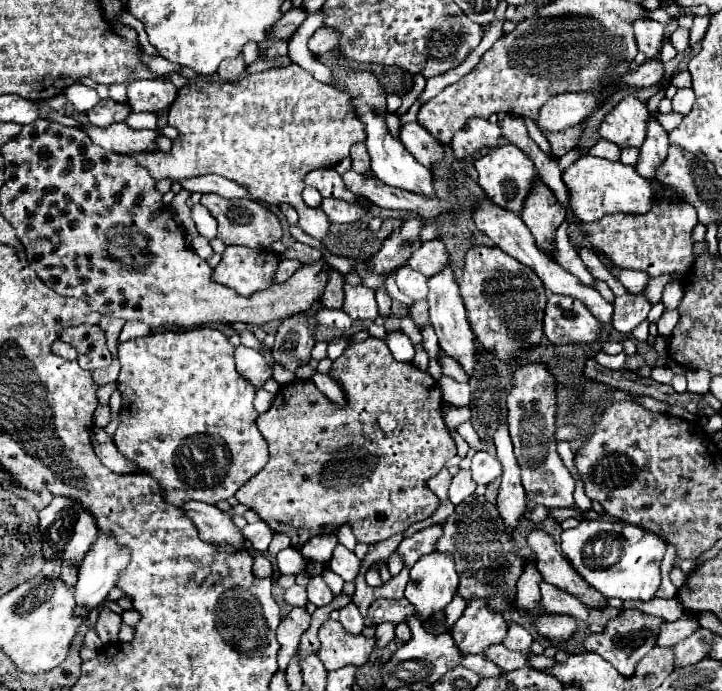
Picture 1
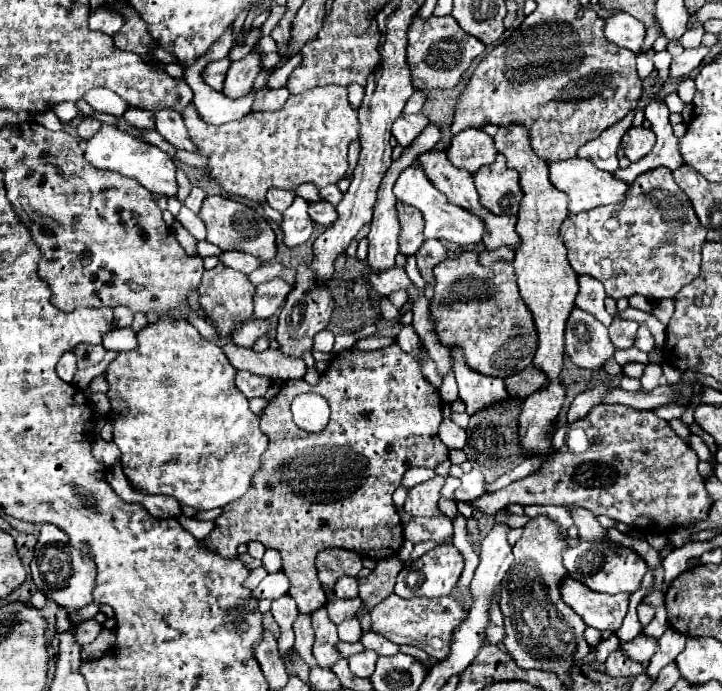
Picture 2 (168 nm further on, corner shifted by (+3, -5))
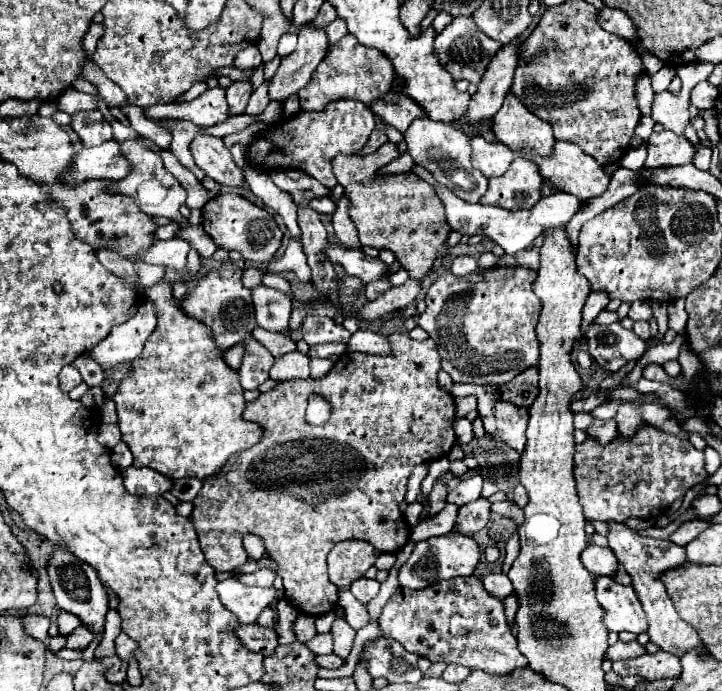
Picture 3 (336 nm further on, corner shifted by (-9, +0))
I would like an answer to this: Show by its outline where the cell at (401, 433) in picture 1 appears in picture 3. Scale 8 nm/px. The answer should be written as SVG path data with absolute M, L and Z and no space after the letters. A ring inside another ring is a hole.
M390 334L388 342L390 342L392 350L386 356L376 356L376 354L366 354L366 352L344 352L338 358L338 362L334 364L334 368L324 378L320 378L320 380L314 380L314 378L284 380L274 390L264 392L264 394L260 394L258 400L246 404L244 418L262 424L266 428L266 434L250 450L244 450L244 452L232 456L226 462L228 466L224 466L216 476L204 480L204 486L198 492L196 500L194 500L194 512L190 516L192 522L194 522L194 528L196 528L198 540L200 540L200 548L204 552L206 560L210 562L210 566L216 572L236 570L240 564L246 564L248 556L246 556L246 550L242 548L242 536L246 532L258 534L264 540L264 544L266 544L266 552L270 552L270 556L278 564L278 574L284 580L286 600L292 602L304 614L320 616L320 614L332 612L338 606L338 588L328 580L328 572L326 572L326 556L328 556L328 552L332 550L334 544L338 544L342 540L364 540L364 542L370 542L378 552L384 552L384 554L396 554L398 550L402 550L406 546L406 542L410 540L410 526L404 520L404 514L400 512L400 502L404 500L404 494L406 494L408 476L410 476L410 472L412 472L412 468L416 464L442 458L442 456L446 456L450 452L450 448L456 442L456 436L454 436L454 430L452 430L452 422L456 418L456 404L454 404L454 396L438 386L436 374L440 372L440 356L436 352L436 344L430 338L418 342L418 340L410 340L408 334ZM310 394L322 394L324 398L330 400L332 418L330 418L330 422L326 426L308 426L308 422L304 418L304 410L306 410L306 400L308 400Z

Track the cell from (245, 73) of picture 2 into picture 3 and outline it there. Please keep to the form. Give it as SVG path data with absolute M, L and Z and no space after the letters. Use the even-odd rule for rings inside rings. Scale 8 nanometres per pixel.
M248 80L232 82L232 86L226 90L226 100L230 104L230 114L242 114L252 94L252 84Z

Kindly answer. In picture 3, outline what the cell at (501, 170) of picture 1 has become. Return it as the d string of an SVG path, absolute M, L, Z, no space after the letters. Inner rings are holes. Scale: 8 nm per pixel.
M514 158L502 176L488 180L488 192L482 196L482 204L506 210L534 206L540 200L540 184L542 176L538 166L526 158Z

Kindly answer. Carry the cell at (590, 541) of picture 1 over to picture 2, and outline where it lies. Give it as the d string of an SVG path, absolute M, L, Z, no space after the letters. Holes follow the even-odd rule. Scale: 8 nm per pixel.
M580 543L578 547L570 547L564 551L564 567L570 571L574 579L588 585L592 591L598 593L634 593L640 589L640 581L648 571L646 561L632 549L610 551L608 547L600 547L594 543Z

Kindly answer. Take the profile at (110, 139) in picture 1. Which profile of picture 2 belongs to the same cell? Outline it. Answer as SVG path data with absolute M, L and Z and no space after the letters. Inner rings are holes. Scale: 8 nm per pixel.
M102 123L100 131L90 141L84 143L84 155L92 167L102 169L102 171L116 171L124 177L132 177L152 193L162 193L162 195L172 197L178 191L172 159L164 151L160 151L156 145L138 141L138 139L122 133L120 129L116 129L116 125Z

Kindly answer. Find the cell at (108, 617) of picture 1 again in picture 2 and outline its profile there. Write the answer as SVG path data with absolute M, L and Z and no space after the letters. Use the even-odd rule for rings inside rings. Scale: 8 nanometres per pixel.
M94 619L82 621L82 623L78 623L78 625L72 629L72 633L74 633L74 637L76 637L76 641L78 641L80 645L92 643L92 641L98 637L100 631L102 631L102 625L98 625Z

